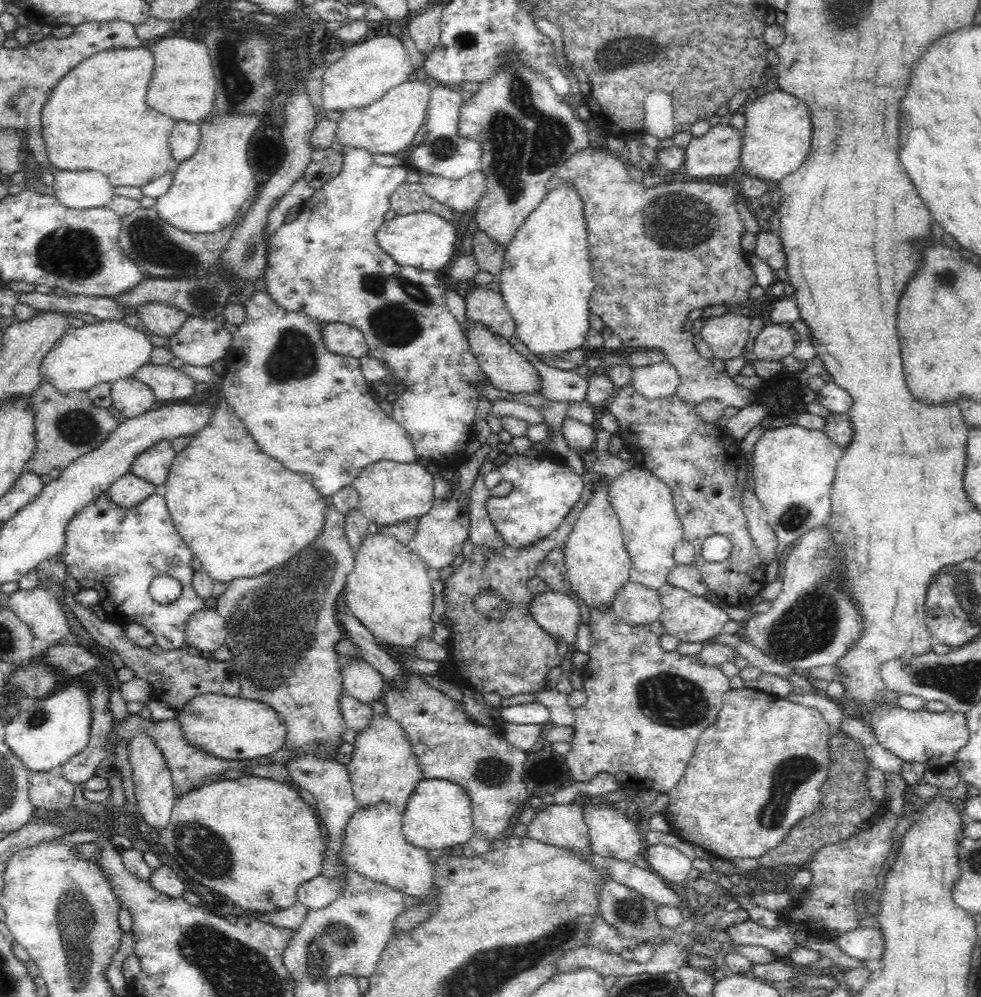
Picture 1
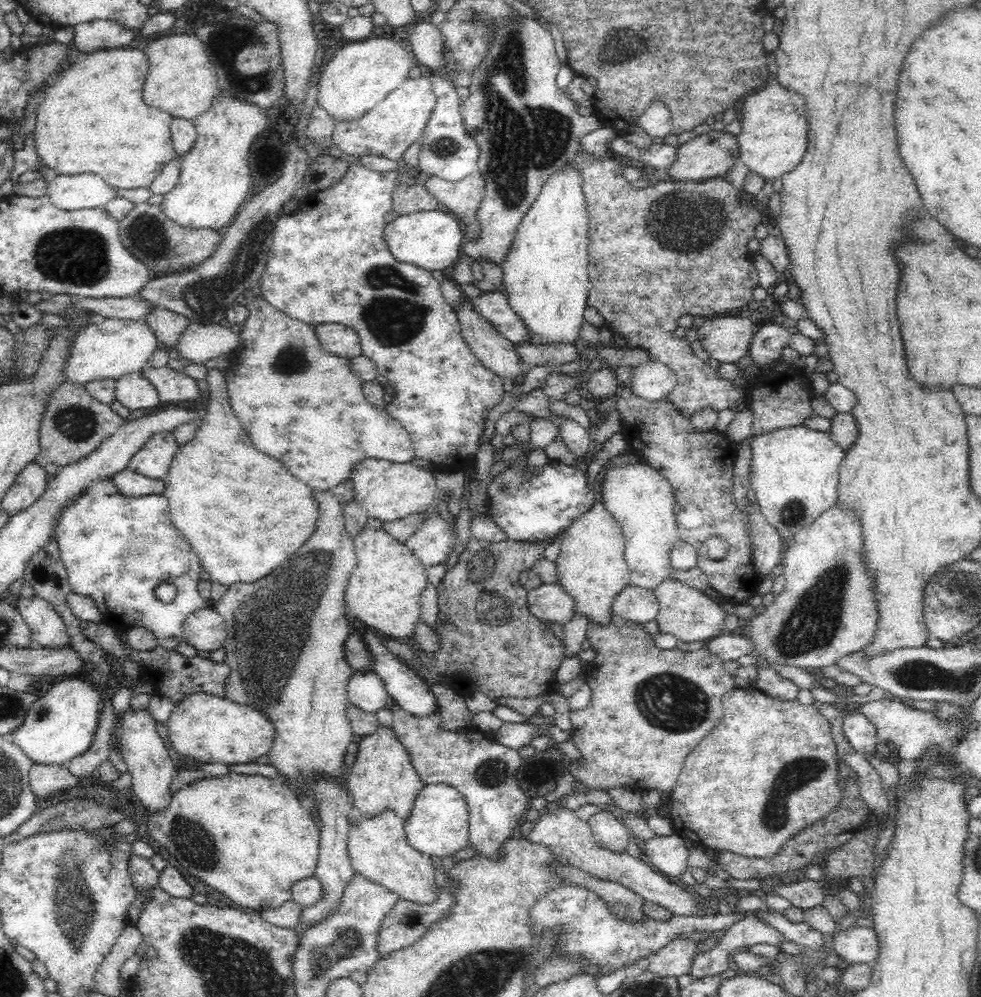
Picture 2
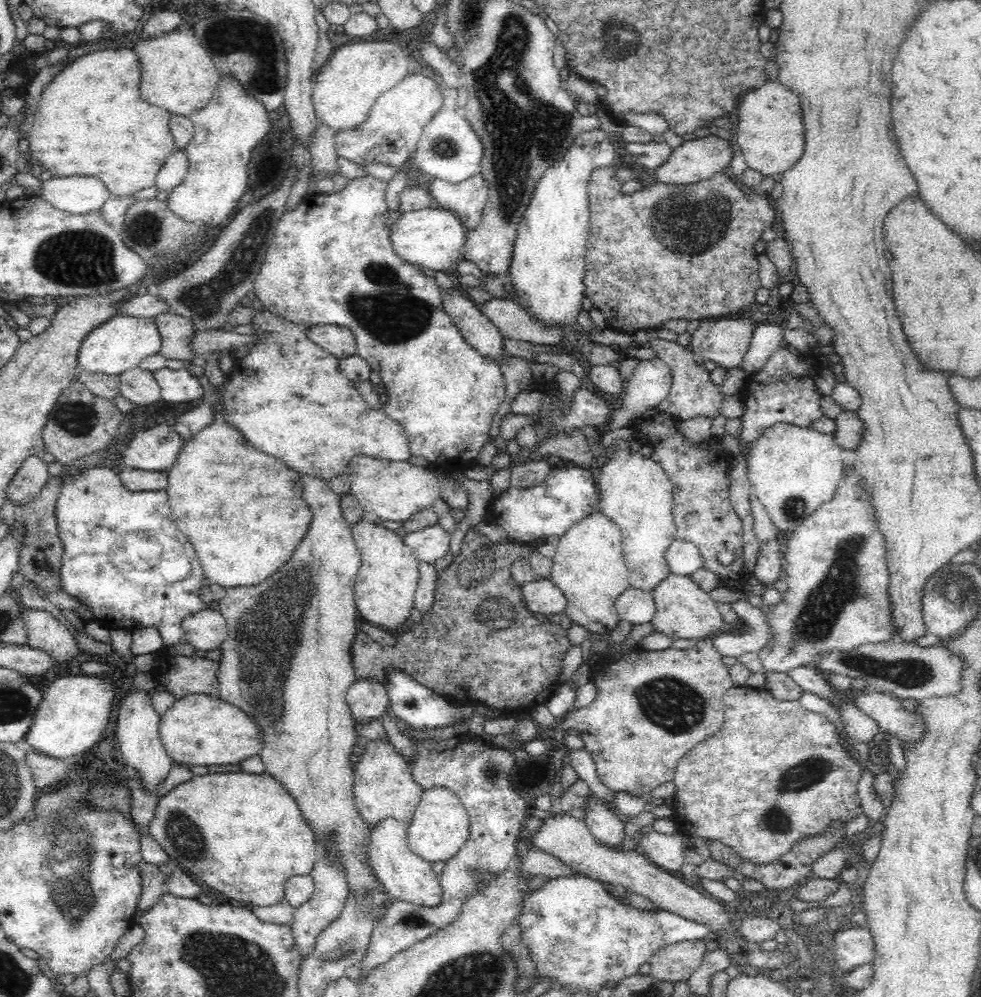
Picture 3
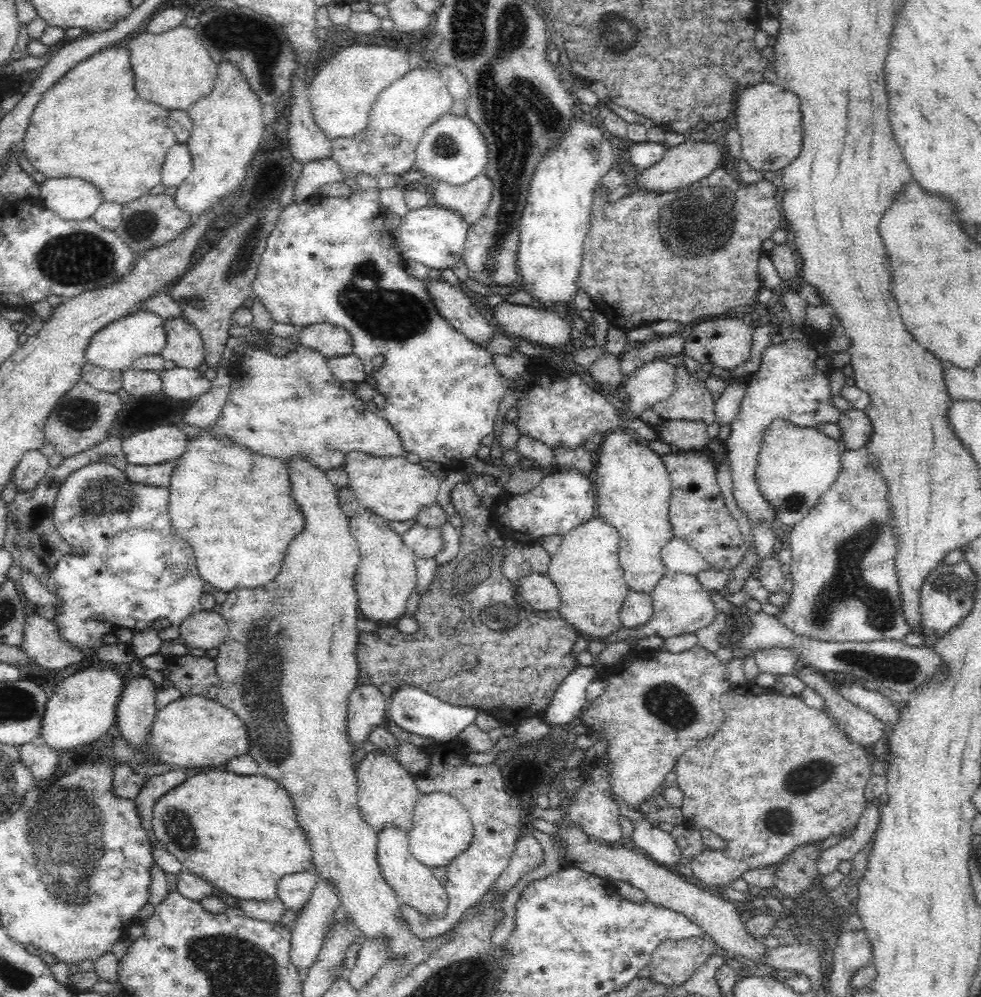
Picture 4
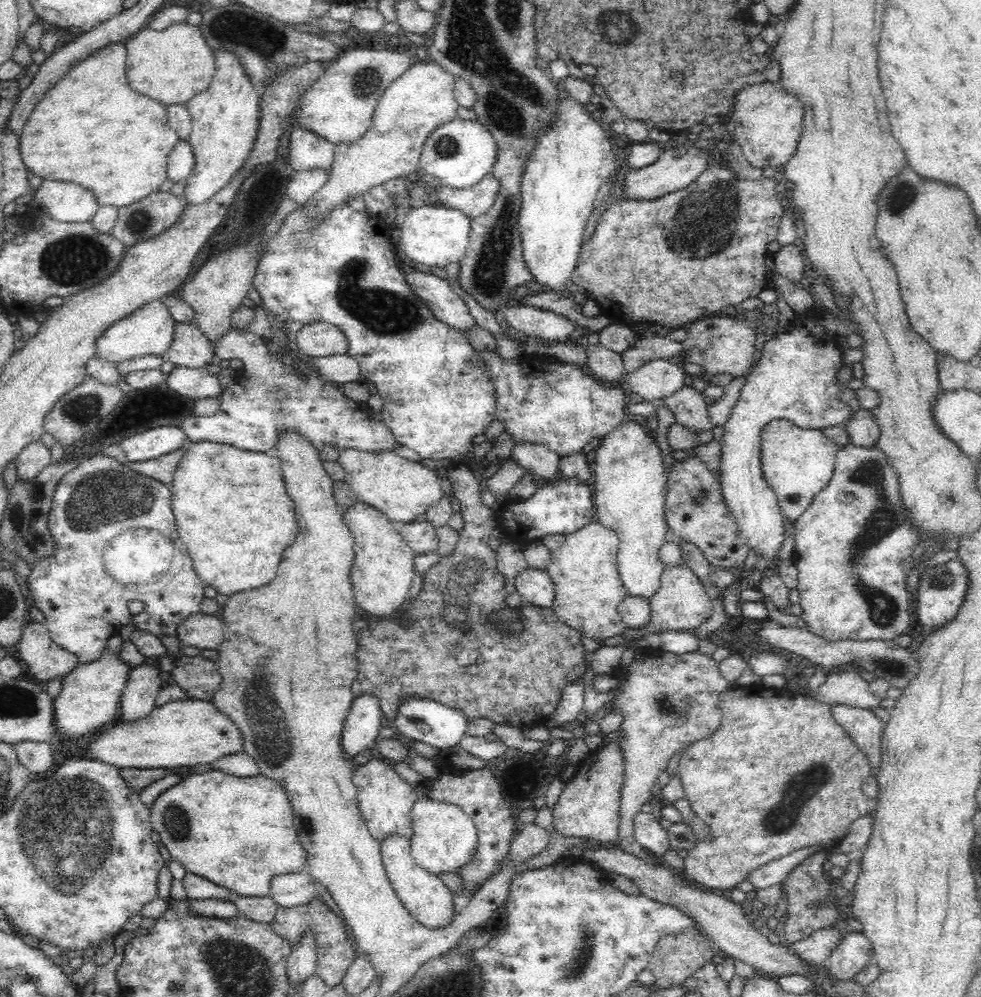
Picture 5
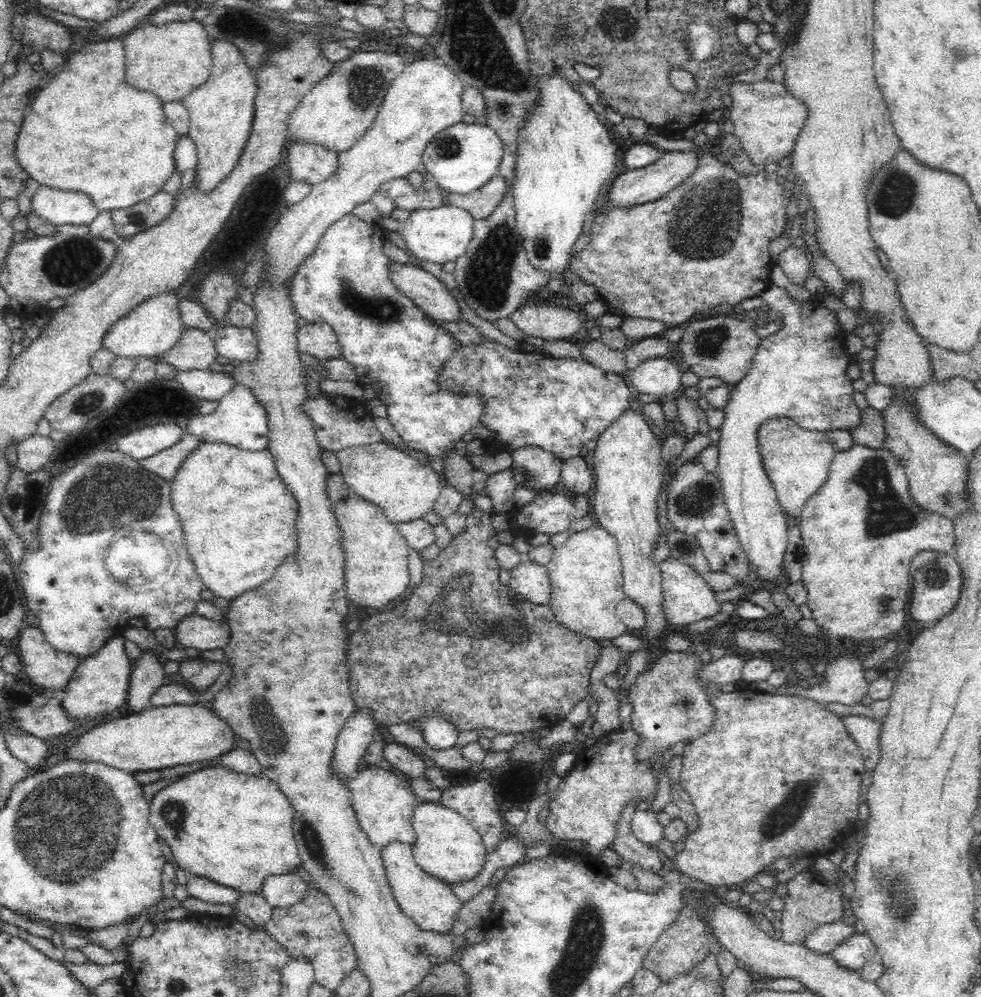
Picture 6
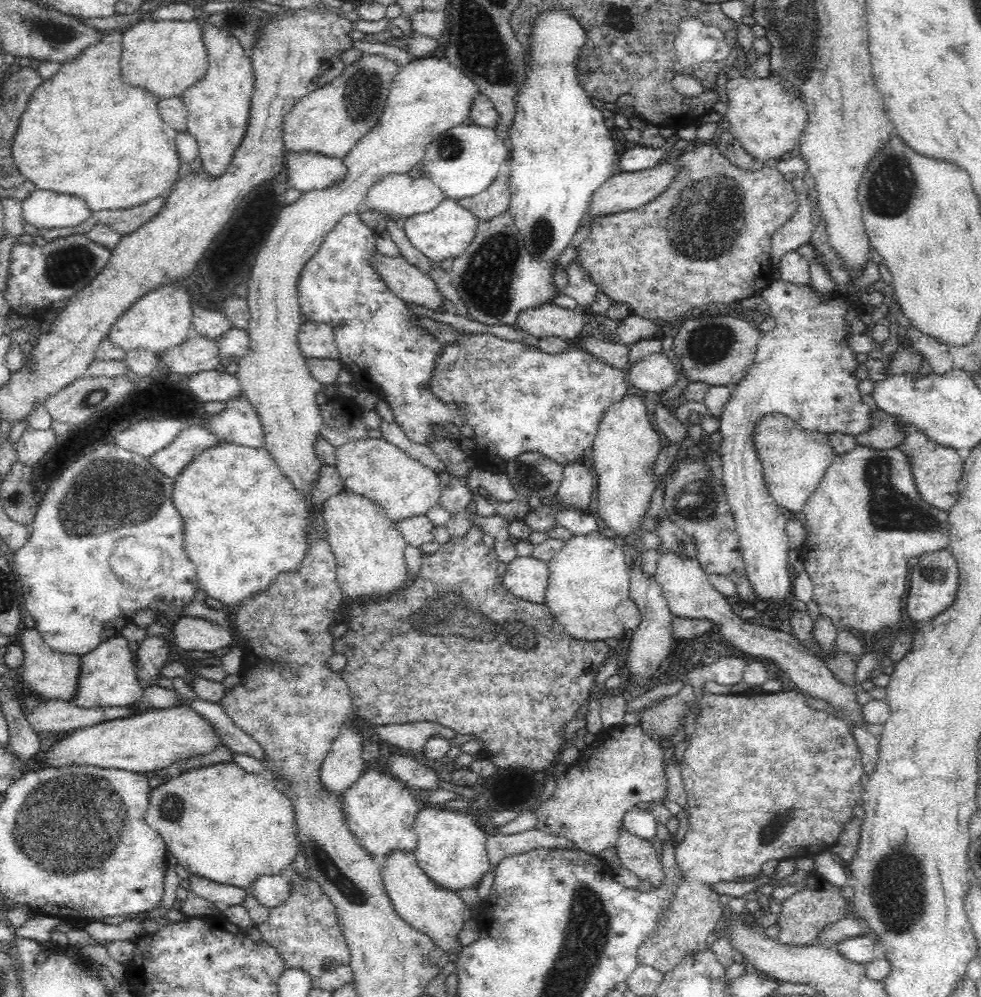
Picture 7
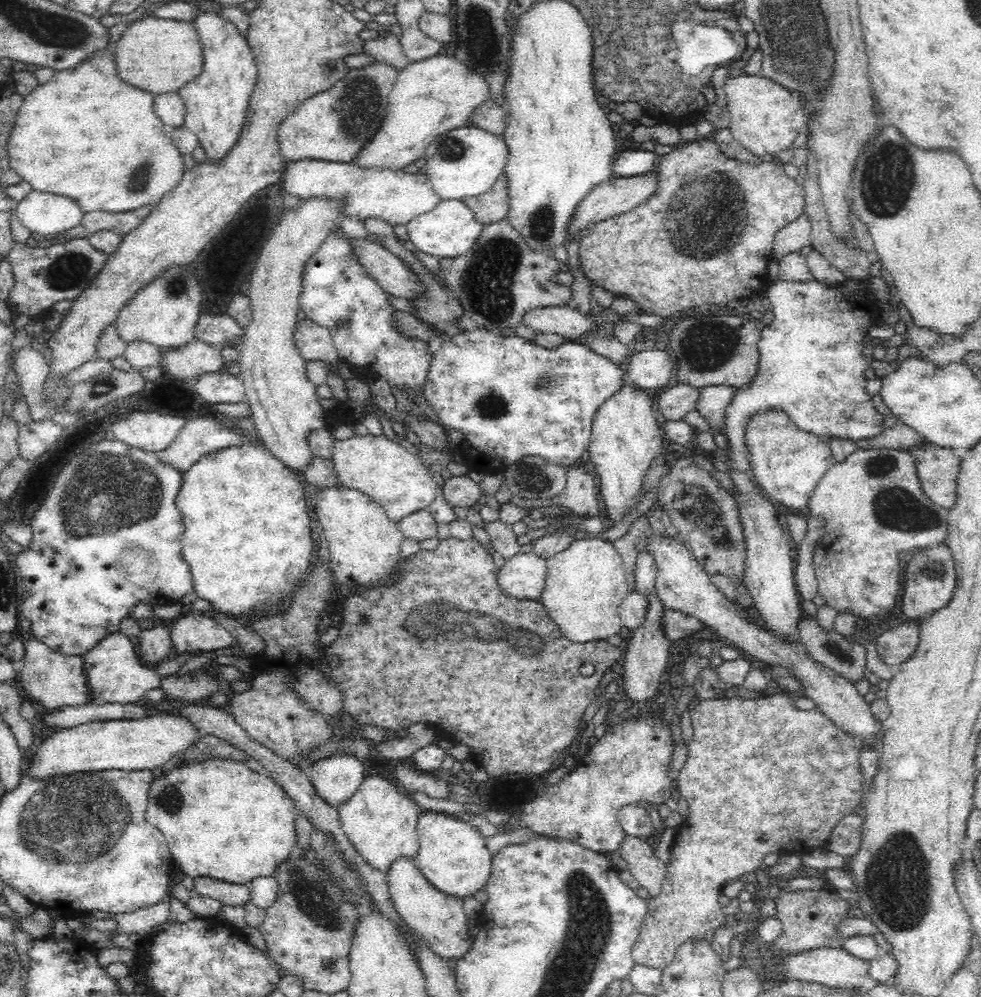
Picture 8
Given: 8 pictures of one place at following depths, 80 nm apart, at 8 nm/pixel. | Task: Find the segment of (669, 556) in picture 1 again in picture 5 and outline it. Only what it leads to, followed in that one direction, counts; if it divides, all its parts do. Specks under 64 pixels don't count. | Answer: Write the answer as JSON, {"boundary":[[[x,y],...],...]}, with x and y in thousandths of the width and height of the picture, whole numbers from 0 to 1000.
{"boundary":[[[640,423],[631,426],[615,438],[607,460],[608,467],[604,469],[607,521],[625,532],[631,540],[629,569],[635,589],[642,597],[663,601],[673,588],[674,576],[678,570],[678,566],[672,561],[673,549],[685,539],[678,521],[680,475],[673,457],[673,449],[661,439],[659,431],[650,423]]]}

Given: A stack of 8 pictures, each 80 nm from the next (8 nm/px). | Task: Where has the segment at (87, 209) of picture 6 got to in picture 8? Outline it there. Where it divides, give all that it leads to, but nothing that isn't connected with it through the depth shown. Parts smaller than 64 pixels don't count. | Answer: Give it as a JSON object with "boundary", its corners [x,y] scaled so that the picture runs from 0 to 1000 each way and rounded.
{"boundary":[[[32,192],[16,208],[20,223],[45,239],[76,229],[87,217],[76,201],[47,193]]]}

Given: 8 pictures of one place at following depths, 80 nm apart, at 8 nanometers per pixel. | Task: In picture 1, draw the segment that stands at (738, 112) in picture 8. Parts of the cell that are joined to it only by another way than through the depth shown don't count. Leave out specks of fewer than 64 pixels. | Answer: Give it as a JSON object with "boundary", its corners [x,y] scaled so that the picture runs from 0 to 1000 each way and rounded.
{"boundary":[[[794,88],[764,101],[759,117],[755,175],[795,183],[818,168],[826,153],[829,133],[825,108],[820,101]]]}

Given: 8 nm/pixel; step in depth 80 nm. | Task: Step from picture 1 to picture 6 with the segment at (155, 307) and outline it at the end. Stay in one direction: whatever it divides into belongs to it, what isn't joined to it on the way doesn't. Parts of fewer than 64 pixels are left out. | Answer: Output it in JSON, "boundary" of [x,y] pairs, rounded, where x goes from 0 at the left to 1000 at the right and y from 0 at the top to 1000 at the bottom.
{"boundary":[[[188,329],[181,343],[166,355],[166,363],[179,372],[212,370],[222,361],[217,335],[202,329]]]}

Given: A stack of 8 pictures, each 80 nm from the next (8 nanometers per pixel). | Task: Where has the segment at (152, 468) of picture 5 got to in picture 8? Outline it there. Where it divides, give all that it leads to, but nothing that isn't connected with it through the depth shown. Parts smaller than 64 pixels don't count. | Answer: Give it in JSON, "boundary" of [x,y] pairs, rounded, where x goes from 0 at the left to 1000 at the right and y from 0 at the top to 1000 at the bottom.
{"boundary":[[[202,419],[189,425],[180,440],[160,456],[169,466],[192,471],[205,457],[247,445],[245,436],[218,419]]]}

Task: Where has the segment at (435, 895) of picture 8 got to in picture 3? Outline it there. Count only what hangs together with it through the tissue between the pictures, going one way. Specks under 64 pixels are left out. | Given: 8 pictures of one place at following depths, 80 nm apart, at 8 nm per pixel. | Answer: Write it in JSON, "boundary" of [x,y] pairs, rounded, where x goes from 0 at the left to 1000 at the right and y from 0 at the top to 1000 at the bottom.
{"boundary":[[[396,818],[380,828],[375,828],[375,843],[369,845],[369,856],[373,859],[373,870],[400,903],[410,903],[427,910],[446,910],[451,903],[448,879],[435,863],[427,861],[417,850],[416,825]]]}

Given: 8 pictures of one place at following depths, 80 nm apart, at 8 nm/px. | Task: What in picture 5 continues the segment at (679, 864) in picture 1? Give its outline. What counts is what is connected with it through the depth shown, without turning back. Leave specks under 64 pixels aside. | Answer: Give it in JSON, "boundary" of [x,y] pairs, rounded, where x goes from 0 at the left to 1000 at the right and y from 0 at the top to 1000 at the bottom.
{"boundary":[[[650,813],[644,820],[644,838],[648,845],[666,859],[677,860],[683,850],[680,832],[663,815]]]}

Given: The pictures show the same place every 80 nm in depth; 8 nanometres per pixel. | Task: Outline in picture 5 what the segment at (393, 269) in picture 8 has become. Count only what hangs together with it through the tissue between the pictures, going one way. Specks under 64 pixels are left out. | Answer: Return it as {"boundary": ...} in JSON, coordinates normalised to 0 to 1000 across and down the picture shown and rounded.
{"boundary":[[[423,272],[414,275],[414,285],[418,286],[420,292],[426,296],[426,301],[435,305],[435,308],[440,312],[444,320],[454,323],[459,329],[476,334],[487,326],[477,310],[477,306],[472,299],[467,296],[462,287],[455,281],[451,281],[446,277],[434,275],[430,272]]]}

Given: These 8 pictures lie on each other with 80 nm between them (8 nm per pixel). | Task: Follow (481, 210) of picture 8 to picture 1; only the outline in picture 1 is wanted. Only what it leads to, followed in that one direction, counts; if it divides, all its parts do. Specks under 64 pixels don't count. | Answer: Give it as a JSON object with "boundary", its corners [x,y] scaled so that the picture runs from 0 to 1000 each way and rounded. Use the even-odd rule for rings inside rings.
{"boundary":[[[490,172],[463,182],[431,175],[428,184],[436,197],[453,208],[469,214],[483,213],[496,191],[495,177]],[[486,232],[482,238],[482,251],[485,263],[490,271],[504,275],[507,279],[512,273],[513,259],[515,258],[516,247],[504,243],[494,233]]]}

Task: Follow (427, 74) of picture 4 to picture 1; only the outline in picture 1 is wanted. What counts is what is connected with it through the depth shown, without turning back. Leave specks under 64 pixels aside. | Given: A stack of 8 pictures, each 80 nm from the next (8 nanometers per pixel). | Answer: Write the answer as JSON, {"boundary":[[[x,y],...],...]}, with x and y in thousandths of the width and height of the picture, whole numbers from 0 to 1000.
{"boundary":[[[425,80],[406,84],[387,96],[383,102],[370,108],[357,108],[352,111],[334,136],[346,145],[373,149],[379,155],[409,156],[420,146],[419,141],[422,140],[428,124],[432,122],[439,89],[438,83]]]}

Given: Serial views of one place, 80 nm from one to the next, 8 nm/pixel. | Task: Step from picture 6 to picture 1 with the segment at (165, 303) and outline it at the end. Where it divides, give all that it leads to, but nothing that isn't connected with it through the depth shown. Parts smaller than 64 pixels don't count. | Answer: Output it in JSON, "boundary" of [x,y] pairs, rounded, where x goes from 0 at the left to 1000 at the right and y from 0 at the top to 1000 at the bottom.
{"boundary":[[[101,322],[96,325],[88,325],[84,328],[71,329],[63,336],[56,347],[53,347],[45,356],[41,363],[41,377],[43,382],[51,384],[53,388],[68,396],[73,392],[88,392],[102,384],[114,384],[118,381],[129,380],[141,371],[141,368],[147,367],[152,363],[154,351],[156,349],[151,334],[130,328],[122,322]]]}

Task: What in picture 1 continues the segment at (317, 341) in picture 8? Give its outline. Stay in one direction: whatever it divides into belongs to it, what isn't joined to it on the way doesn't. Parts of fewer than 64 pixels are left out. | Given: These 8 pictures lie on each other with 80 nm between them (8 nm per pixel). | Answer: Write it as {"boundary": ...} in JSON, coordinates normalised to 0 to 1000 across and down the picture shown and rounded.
{"boundary":[[[331,324],[327,334],[332,349],[340,355],[365,360],[376,355],[370,333],[362,327],[351,324]]]}

